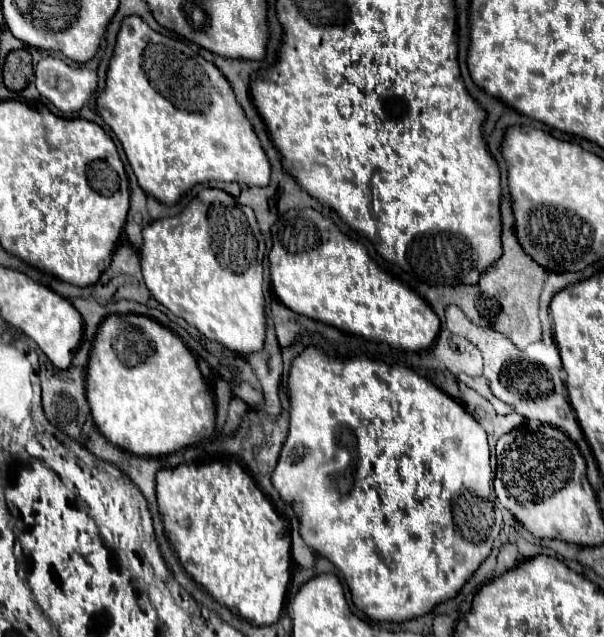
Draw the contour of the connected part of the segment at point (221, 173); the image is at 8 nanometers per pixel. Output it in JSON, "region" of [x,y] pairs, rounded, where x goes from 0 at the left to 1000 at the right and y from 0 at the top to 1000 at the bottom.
{"region":[[[232,27],[202,33],[179,105],[175,140],[159,165],[166,184],[202,224],[228,290],[265,319],[291,322],[308,300],[338,284],[401,287],[401,294],[440,294],[447,287],[444,243],[368,111],[305,64],[252,49]]]}

